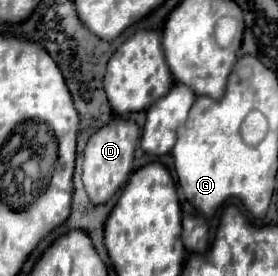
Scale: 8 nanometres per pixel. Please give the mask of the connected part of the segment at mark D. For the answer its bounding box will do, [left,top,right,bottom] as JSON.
[82,116,140,204]

